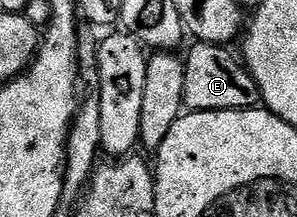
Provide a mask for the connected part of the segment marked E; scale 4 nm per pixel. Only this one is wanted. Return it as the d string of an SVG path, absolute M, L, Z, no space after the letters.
M192 43L191 53L185 56L185 98L184 105L193 112L224 112L225 110L241 110L253 108L260 103L259 87L251 71L238 55L230 51L230 47L221 44Z

